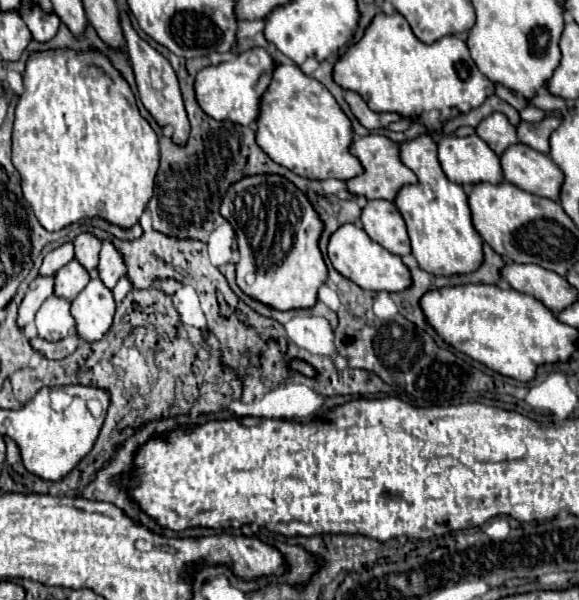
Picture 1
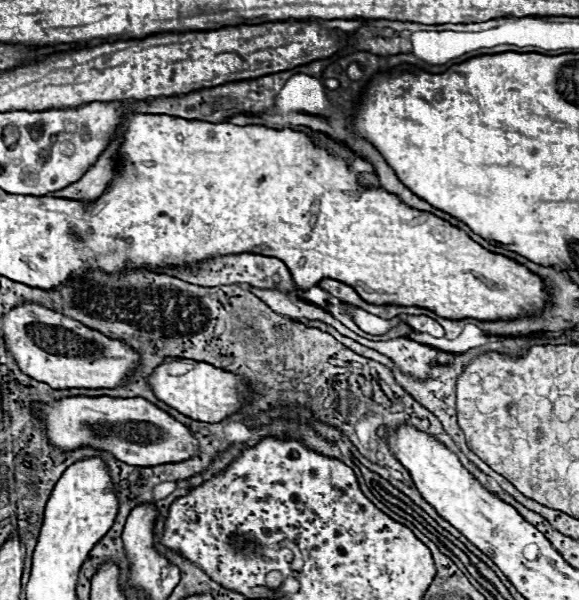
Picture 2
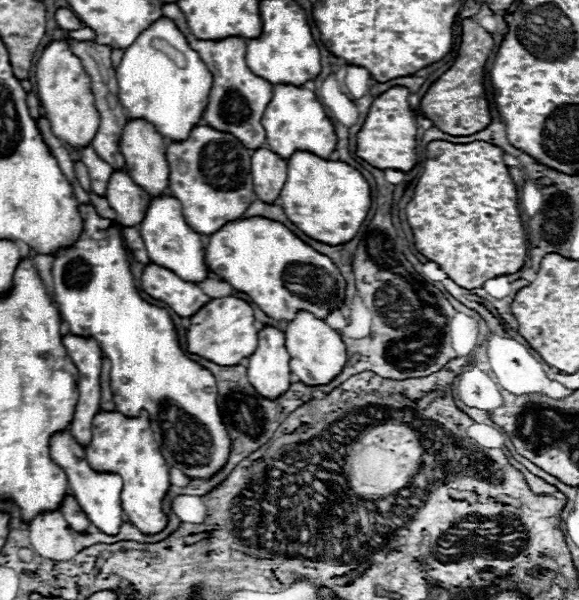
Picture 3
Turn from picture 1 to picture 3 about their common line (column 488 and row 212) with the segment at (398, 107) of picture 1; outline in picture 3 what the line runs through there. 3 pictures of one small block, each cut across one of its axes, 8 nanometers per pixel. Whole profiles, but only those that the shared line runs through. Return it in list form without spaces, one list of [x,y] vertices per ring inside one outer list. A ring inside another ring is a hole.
[[[80,206],[80,216],[84,220],[84,232],[80,240],[72,248],[60,250],[54,256],[52,280],[60,314],[64,322],[70,324],[72,334],[94,338],[102,348],[104,356],[110,360],[110,386],[116,410],[130,418],[136,418],[142,410],[146,410],[152,418],[152,432],[160,454],[166,458],[166,464],[170,468],[182,470],[188,478],[210,480],[218,470],[224,468],[232,444],[226,424],[220,416],[216,380],[206,368],[192,362],[184,354],[168,312],[140,298],[126,258],[122,228],[114,220],[100,218],[94,206]]]

